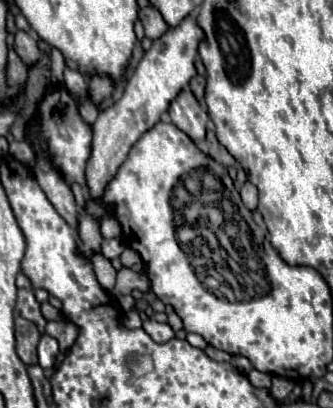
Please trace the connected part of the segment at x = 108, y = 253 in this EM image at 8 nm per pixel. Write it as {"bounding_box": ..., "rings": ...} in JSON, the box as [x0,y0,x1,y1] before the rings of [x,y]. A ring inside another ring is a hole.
{"bounding_box":[102,239,124,259],"rings":[[[104,239],[102,241],[102,255],[106,259],[118,259],[124,251],[124,243],[120,239]]]}

